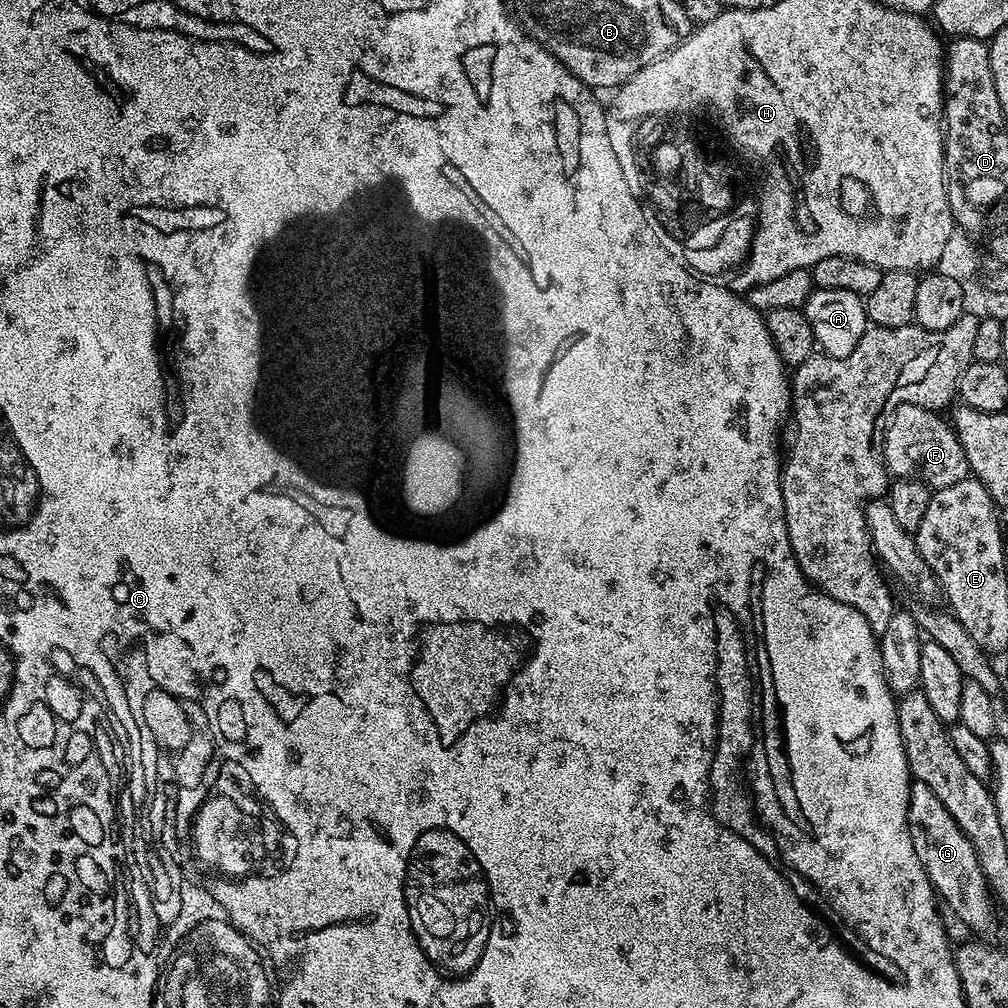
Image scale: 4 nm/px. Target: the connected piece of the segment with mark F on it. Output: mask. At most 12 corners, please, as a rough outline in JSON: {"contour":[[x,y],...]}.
{"contour":[[930,408],[887,417],[884,461],[933,490],[969,479],[962,442]]}

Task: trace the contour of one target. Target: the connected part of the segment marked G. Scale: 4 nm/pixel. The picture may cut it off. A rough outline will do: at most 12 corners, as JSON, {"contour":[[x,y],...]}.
{"contour":[[911,781],[908,829],[936,895],[988,932],[998,905],[978,854],[938,802]]}

